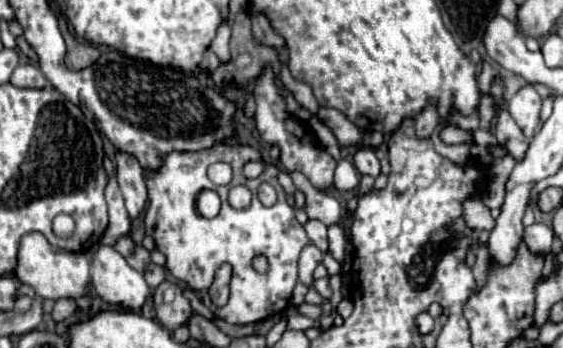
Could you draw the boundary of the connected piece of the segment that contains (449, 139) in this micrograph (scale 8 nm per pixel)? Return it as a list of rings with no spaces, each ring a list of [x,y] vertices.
[[[445,126],[443,132],[441,132],[441,138],[447,144],[461,144],[461,142],[471,142],[473,140],[471,132],[463,132],[463,130],[455,128],[455,126]]]

